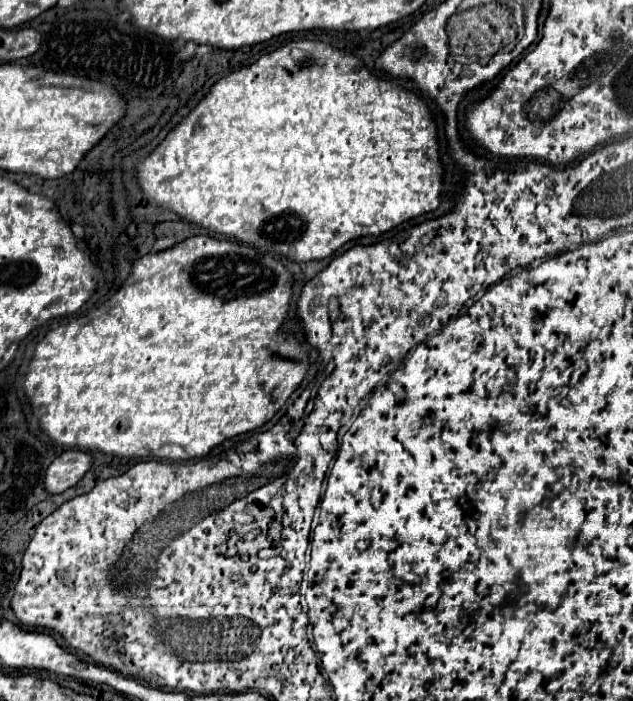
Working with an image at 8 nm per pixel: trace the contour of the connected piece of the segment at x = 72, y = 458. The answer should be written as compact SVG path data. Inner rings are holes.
M66 450L54 462L48 466L44 476L44 488L46 492L60 494L68 488L72 488L92 466L92 456L82 450Z

